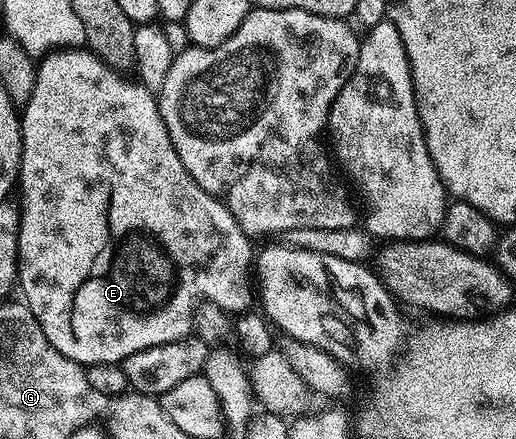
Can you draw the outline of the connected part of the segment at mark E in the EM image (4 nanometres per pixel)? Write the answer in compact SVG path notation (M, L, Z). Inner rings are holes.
M82 48L55 50L41 59L36 74L36 86L32 98L21 109L22 122L22 170L20 173L20 218L19 260L17 287L21 290L21 299L27 308L32 310L36 322L40 322L40 330L44 330L44 338L52 342L64 358L72 358L77 364L121 364L128 354L136 354L140 350L148 350L152 346L160 346L168 342L183 340L191 335L193 312L199 303L198 276L207 268L210 272L222 272L218 276L218 293L212 300L230 314L241 314L255 303L256 292L252 287L252 265L256 260L255 249L250 249L251 237L236 223L232 214L222 201L208 194L184 170L184 162L180 162L180 154L176 154L176 146L172 146L172 138L168 138L168 126L164 126L162 115L158 109L155 93L150 92L140 82L132 84L123 73L114 69ZM194 248L206 248L206 264L198 260L198 252Z

